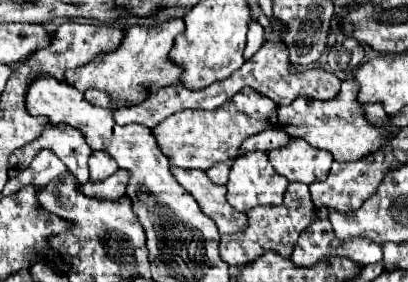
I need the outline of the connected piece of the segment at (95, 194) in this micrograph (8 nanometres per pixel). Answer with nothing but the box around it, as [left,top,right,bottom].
[78,169,130,201]

